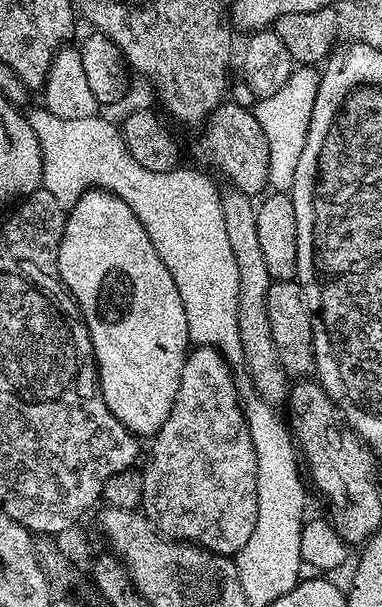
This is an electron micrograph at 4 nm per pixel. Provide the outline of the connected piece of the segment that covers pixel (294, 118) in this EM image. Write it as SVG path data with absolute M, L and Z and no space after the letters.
M311 65L298 66L294 68L282 89L254 104L254 115L268 141L269 184L274 192L287 193L292 190L295 168L306 144L306 133L309 131L310 115L314 109L315 97L318 95L319 81L318 68Z

